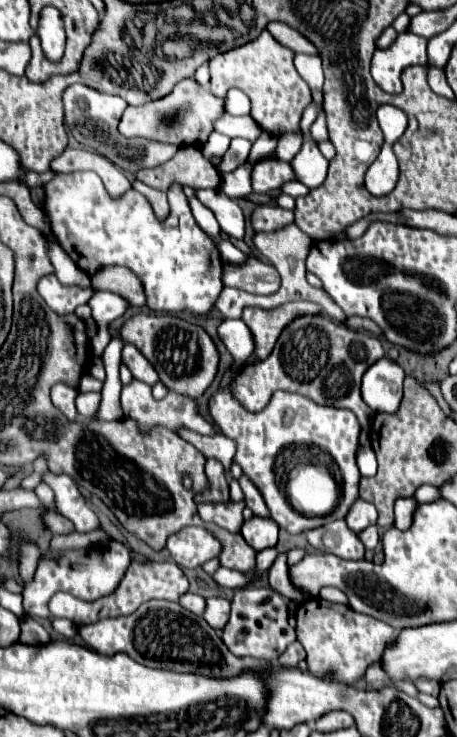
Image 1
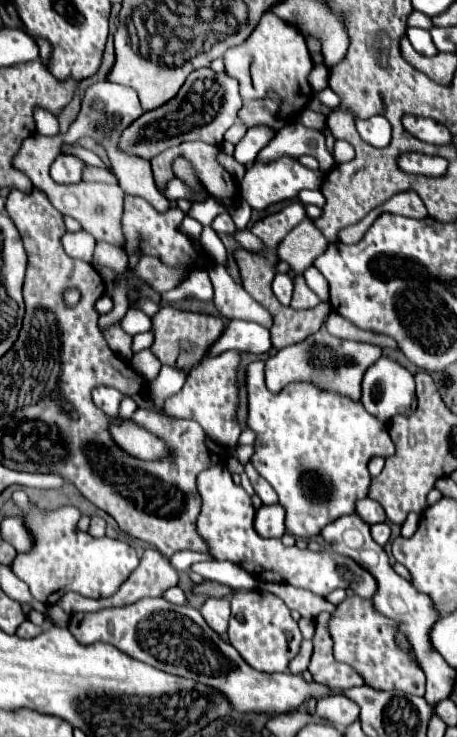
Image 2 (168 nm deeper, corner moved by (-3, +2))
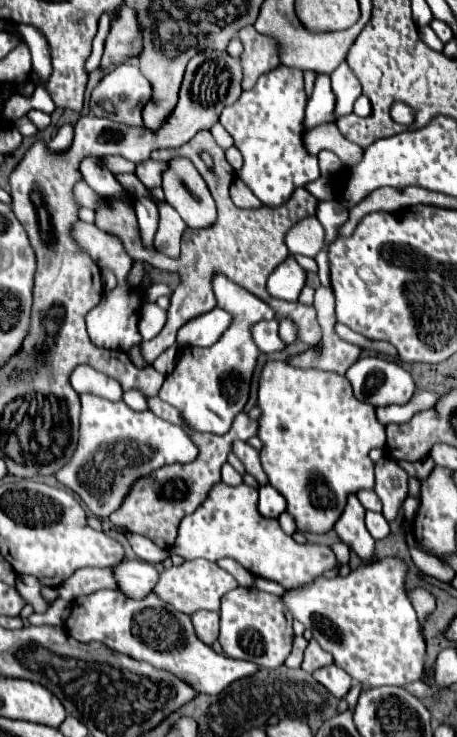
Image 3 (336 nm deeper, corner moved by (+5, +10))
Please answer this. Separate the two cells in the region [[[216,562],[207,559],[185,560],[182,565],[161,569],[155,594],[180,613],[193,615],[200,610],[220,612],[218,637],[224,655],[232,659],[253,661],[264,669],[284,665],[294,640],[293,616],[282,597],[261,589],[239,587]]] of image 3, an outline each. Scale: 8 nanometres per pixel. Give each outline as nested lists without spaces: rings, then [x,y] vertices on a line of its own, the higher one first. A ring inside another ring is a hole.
[[[207,559],[185,560],[182,565],[161,569],[154,592],[166,604],[189,616],[200,610],[220,612],[222,597],[238,587],[235,580],[216,562]]]
[[[237,587],[222,597],[220,604],[220,634],[224,655],[232,659],[253,661],[264,669],[284,665],[294,640],[293,616],[282,597],[261,589]]]

